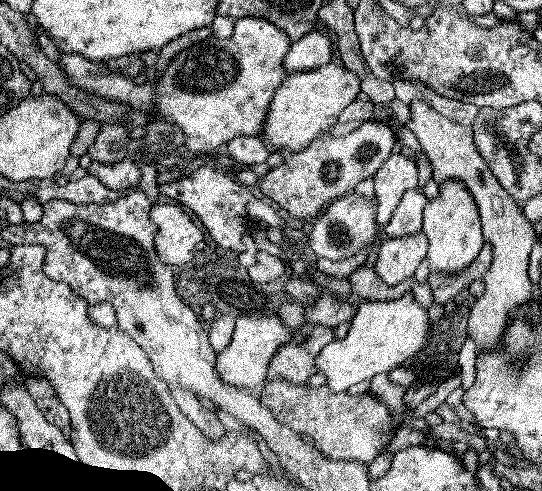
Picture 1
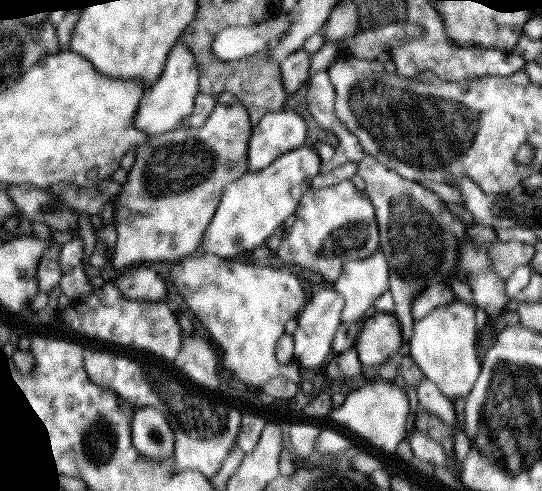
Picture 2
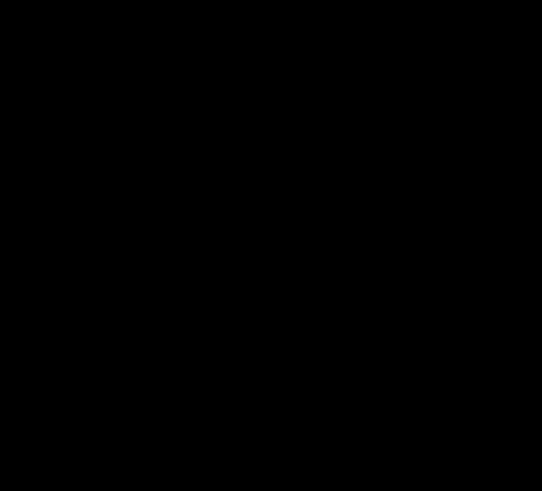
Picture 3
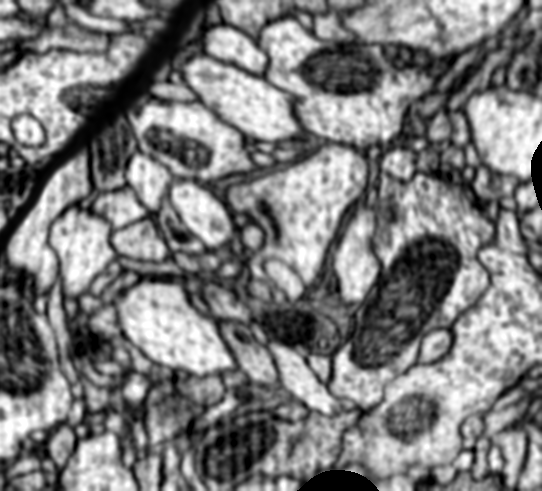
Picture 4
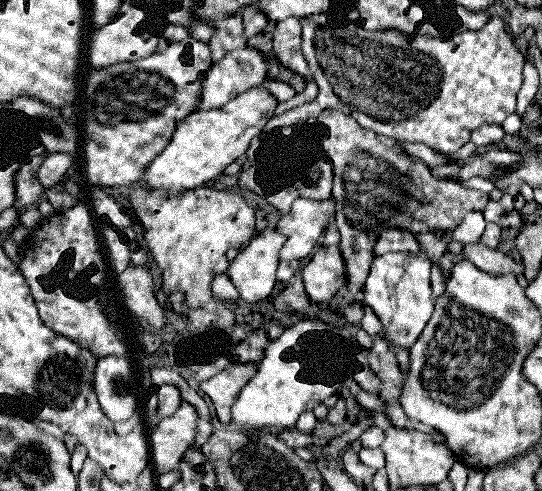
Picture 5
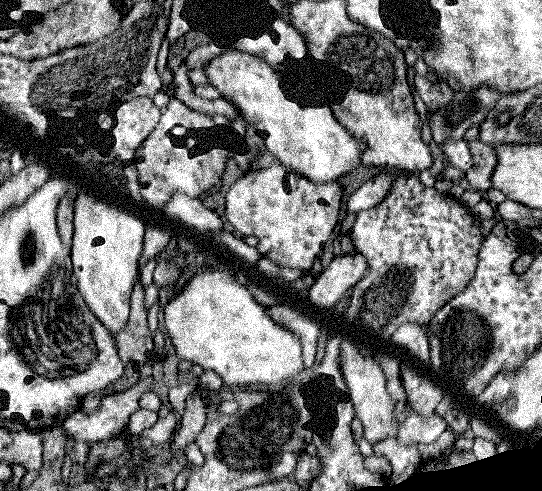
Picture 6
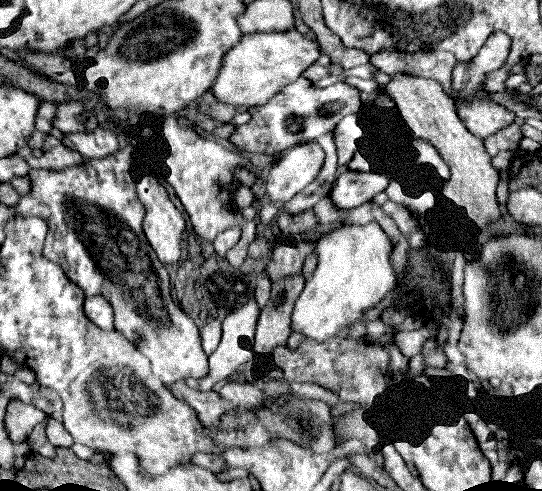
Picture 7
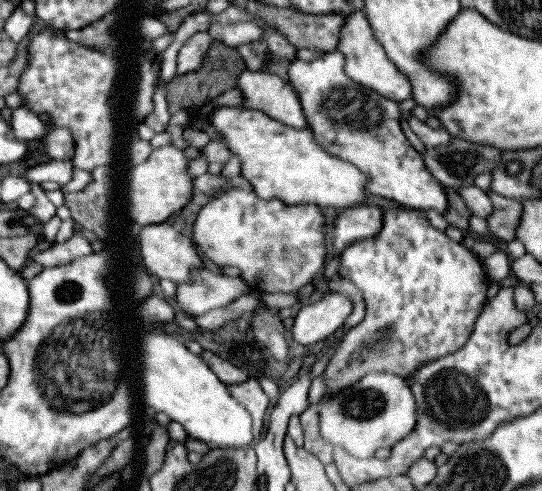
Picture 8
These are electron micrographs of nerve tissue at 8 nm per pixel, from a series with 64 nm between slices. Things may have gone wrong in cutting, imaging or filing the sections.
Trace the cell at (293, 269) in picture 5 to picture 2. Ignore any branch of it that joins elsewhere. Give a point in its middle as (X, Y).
(347, 333)

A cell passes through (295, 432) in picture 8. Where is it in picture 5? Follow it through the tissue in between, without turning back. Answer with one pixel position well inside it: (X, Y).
(167, 395)

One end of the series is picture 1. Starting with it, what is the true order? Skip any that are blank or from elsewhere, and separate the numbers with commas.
1, 7, 4, 2, 5, 6, 8

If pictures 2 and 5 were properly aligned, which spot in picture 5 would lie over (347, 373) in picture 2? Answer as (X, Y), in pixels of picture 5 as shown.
(293, 303)

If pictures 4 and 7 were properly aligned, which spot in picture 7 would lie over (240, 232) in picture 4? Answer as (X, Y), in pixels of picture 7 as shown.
(257, 197)

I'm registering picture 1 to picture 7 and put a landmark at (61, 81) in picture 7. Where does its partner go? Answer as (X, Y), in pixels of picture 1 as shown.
(104, 100)

